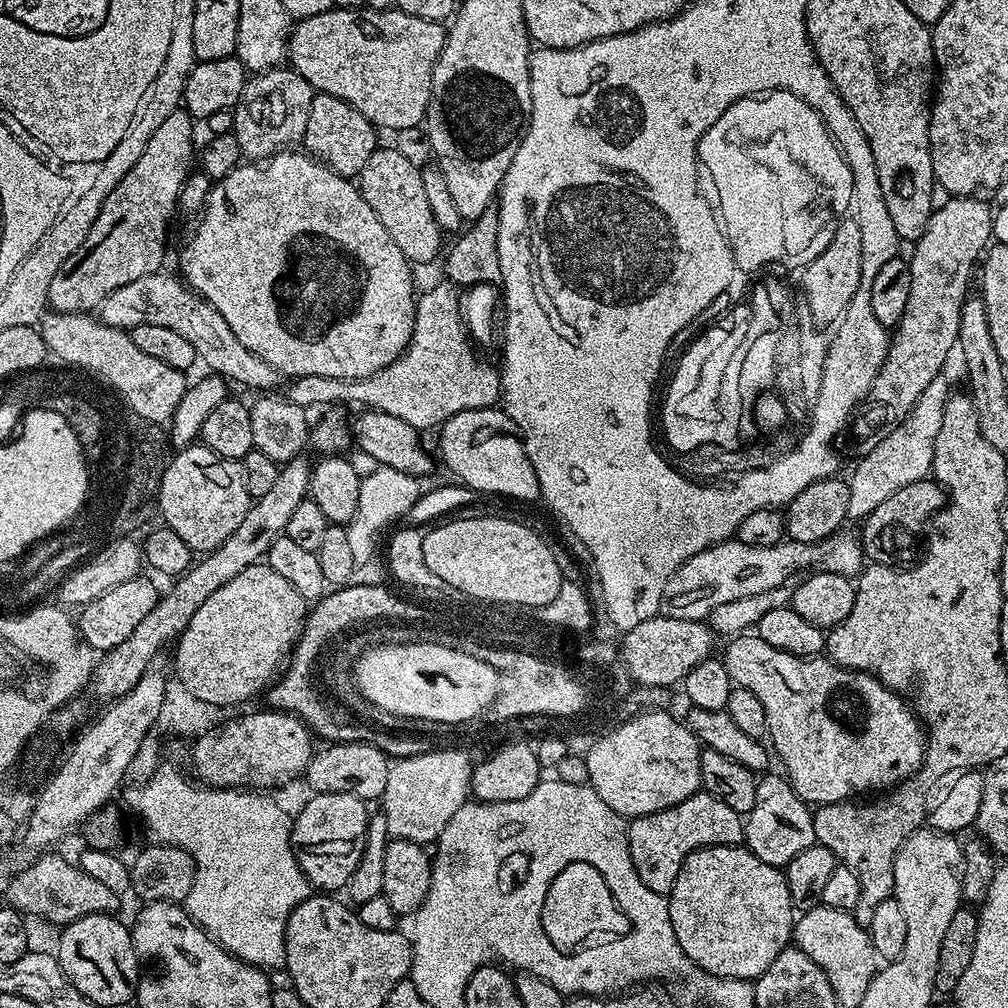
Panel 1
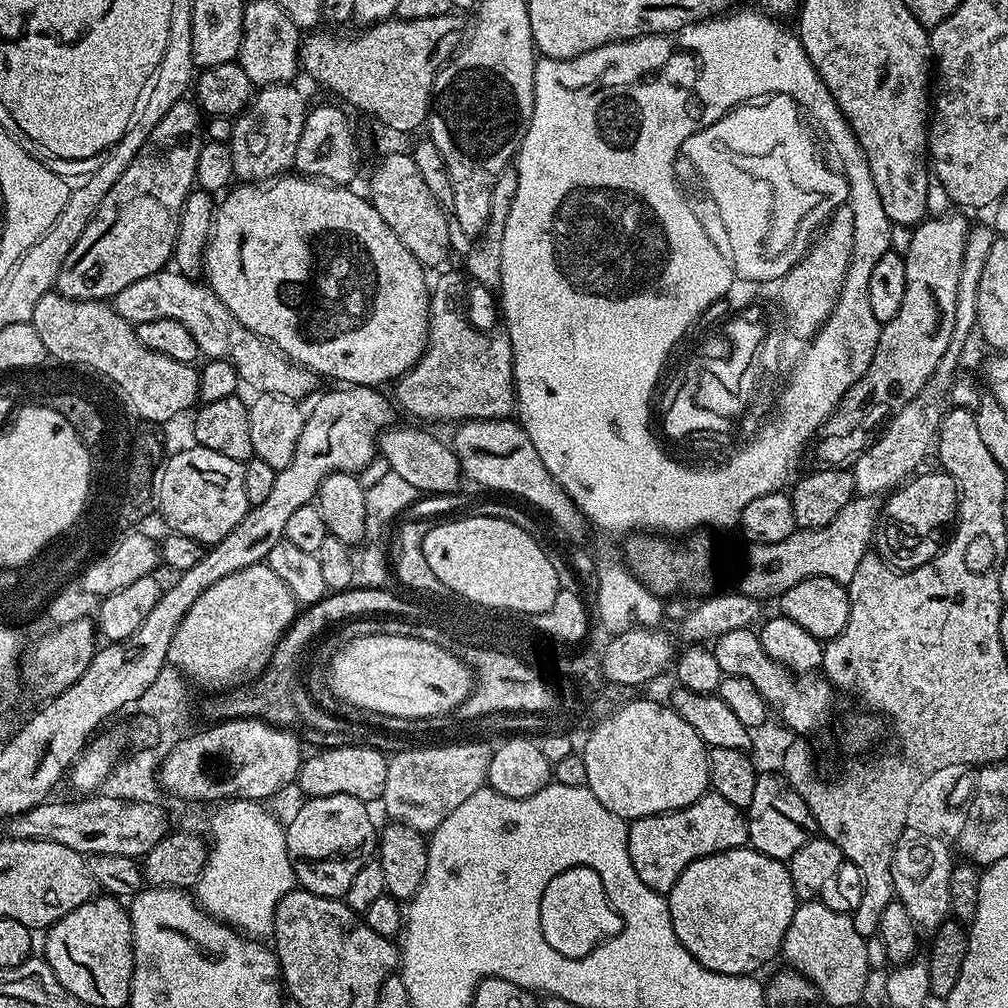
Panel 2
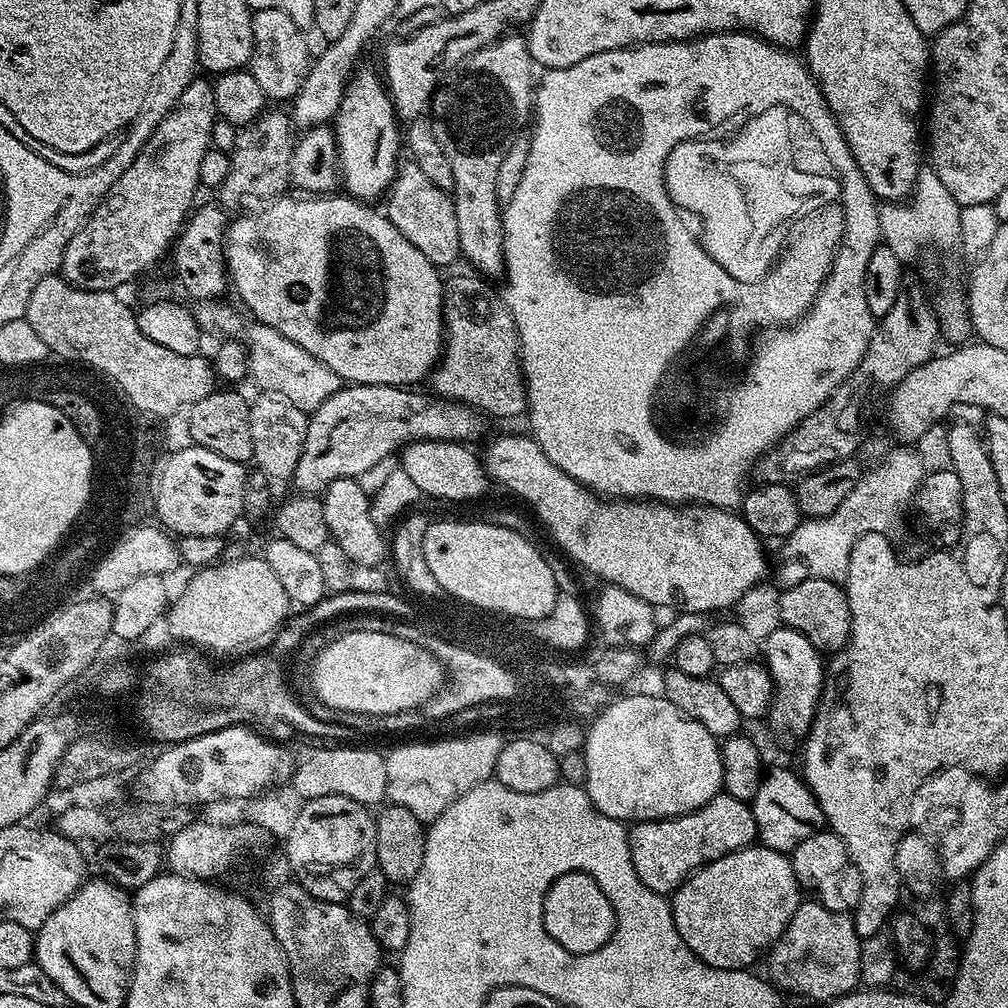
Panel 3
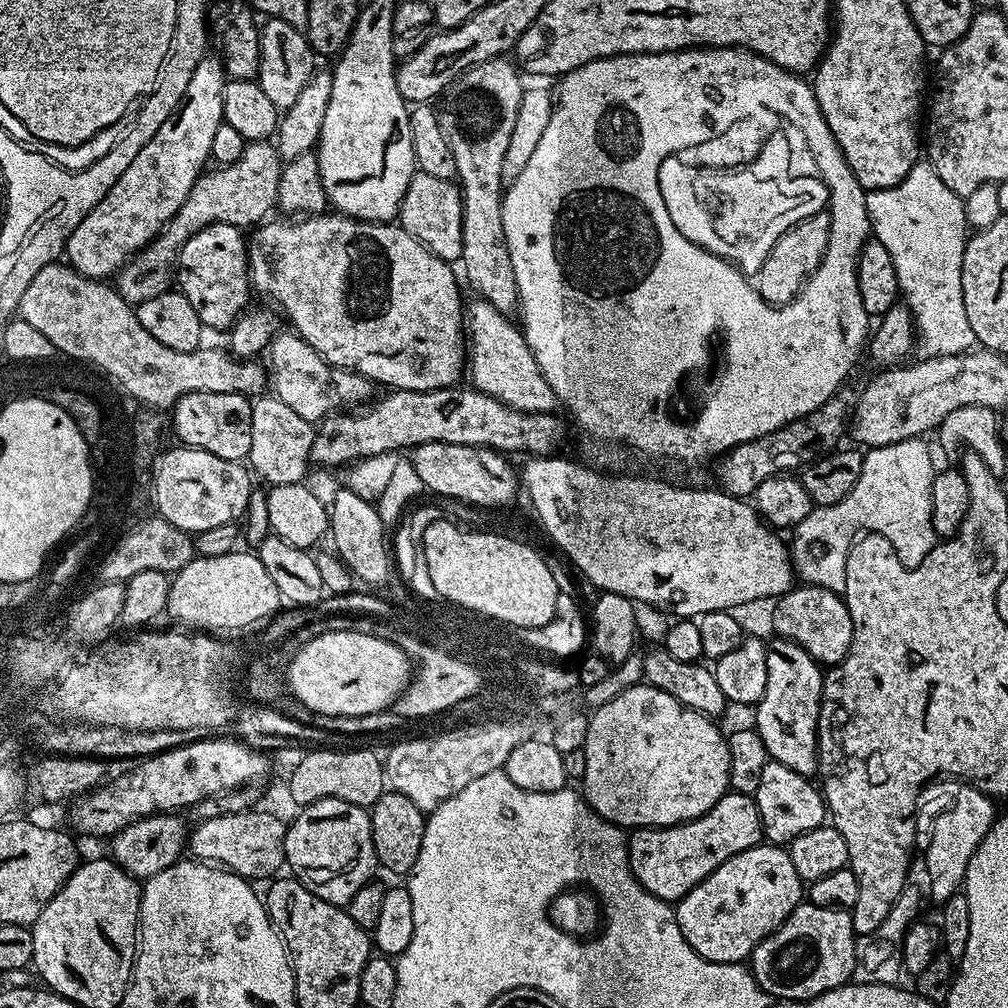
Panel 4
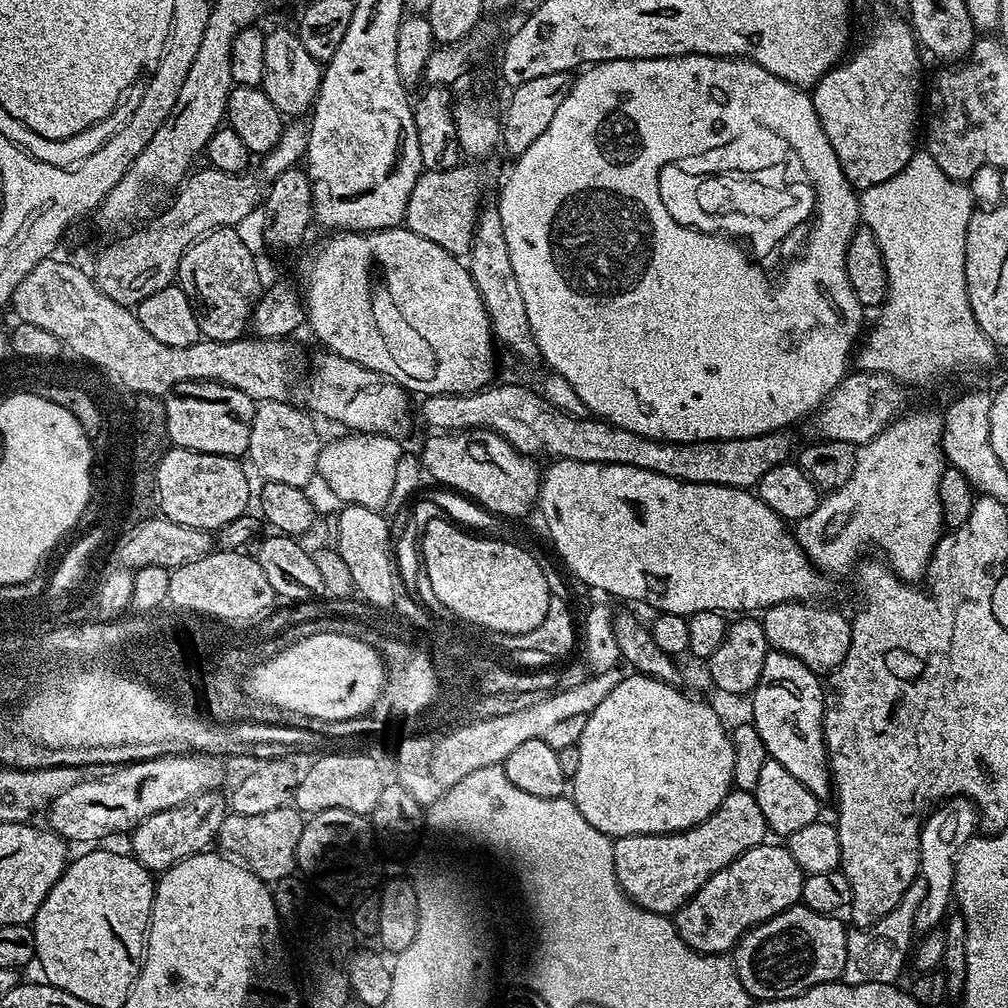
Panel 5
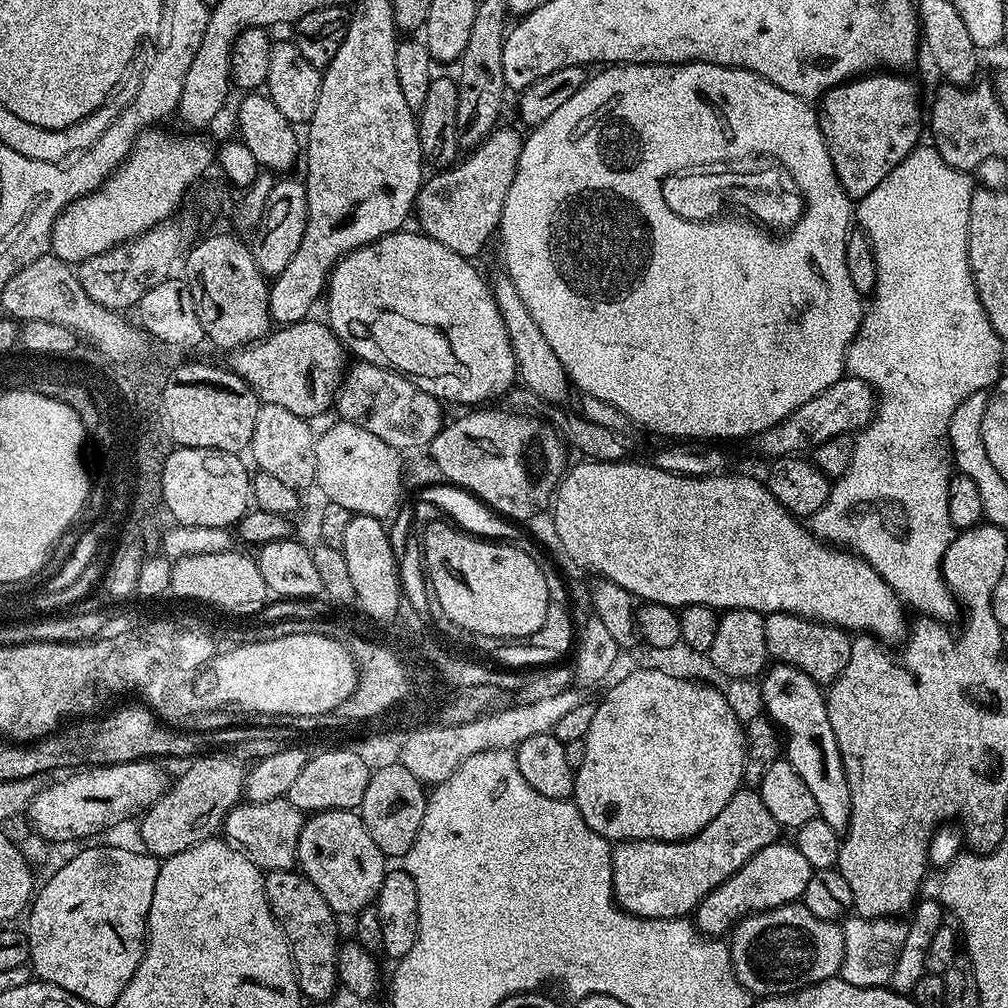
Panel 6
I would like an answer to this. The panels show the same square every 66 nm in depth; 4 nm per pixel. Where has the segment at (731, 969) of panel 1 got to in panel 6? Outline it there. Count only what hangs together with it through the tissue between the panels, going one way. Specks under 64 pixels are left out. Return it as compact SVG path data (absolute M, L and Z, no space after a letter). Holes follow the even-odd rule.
M777 842L758 850L758 854L751 856L734 875L700 901L694 913L694 923L705 936L723 937L731 933L736 921L754 912L769 912L783 904L797 903L803 897L806 882L810 882L814 869L810 862L806 862L806 857L798 854L795 843L784 843Z

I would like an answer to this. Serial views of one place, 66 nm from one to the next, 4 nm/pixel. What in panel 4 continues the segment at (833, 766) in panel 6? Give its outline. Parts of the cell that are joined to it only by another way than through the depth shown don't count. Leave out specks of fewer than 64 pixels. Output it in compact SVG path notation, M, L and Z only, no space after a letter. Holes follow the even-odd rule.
M783 638L768 644L766 654L766 694L754 705L756 733L762 738L771 759L790 766L798 774L812 778L818 772L818 718L824 693L824 672L802 646Z

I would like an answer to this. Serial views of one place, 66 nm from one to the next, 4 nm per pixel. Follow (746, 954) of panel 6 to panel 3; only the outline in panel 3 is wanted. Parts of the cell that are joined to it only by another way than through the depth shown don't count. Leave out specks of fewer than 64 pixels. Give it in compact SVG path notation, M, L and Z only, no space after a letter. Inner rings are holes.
M802 902L784 933L767 953L767 975L781 993L793 992L796 996L821 1002L837 1000L839 996L857 991L861 983L861 943L862 937L856 933L849 913L826 910L819 902Z

